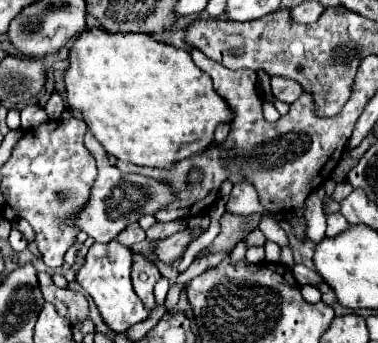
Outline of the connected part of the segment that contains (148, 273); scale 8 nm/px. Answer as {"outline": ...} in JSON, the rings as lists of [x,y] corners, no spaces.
{"outline":[[[132,253],[132,283],[134,283],[134,291],[136,295],[144,301],[144,305],[152,311],[156,307],[156,299],[154,299],[154,285],[156,281],[162,277],[156,265],[144,265],[144,261],[140,261],[140,257],[136,257],[136,253]]]}

